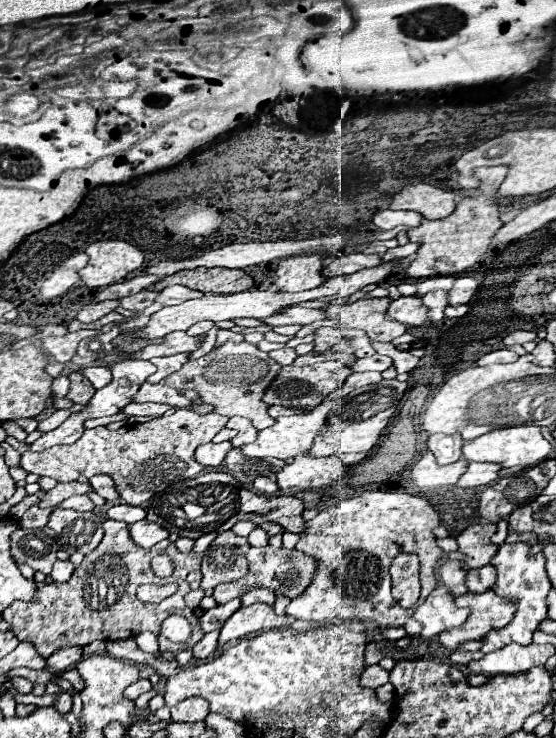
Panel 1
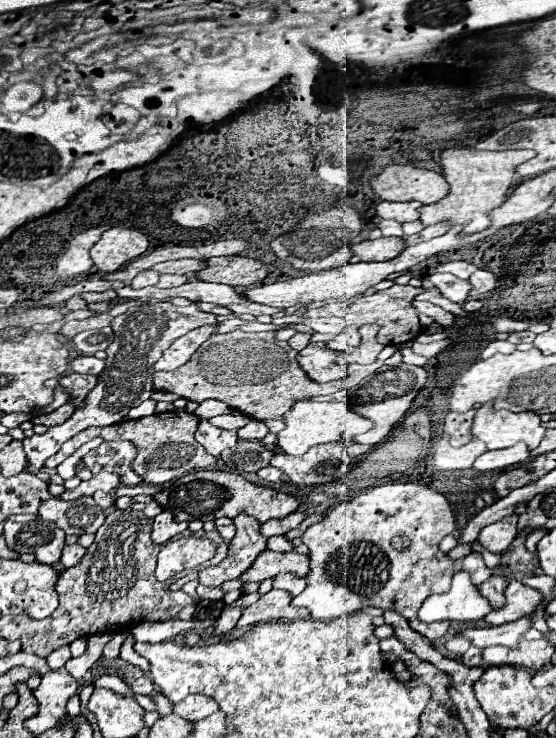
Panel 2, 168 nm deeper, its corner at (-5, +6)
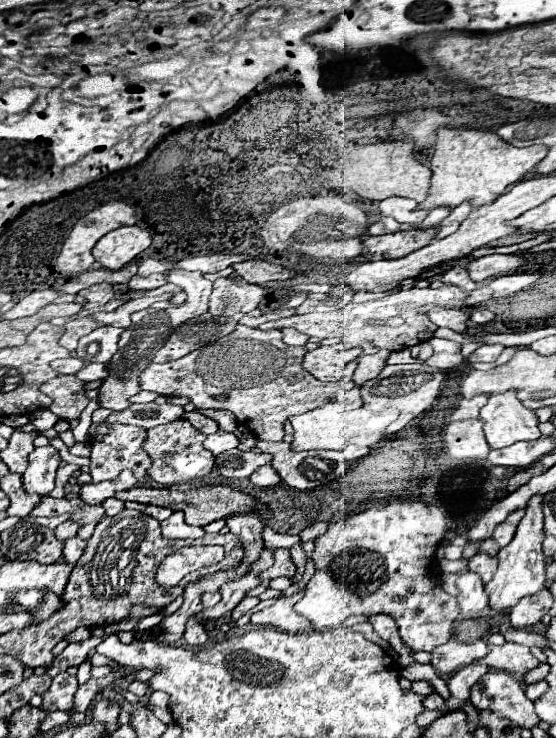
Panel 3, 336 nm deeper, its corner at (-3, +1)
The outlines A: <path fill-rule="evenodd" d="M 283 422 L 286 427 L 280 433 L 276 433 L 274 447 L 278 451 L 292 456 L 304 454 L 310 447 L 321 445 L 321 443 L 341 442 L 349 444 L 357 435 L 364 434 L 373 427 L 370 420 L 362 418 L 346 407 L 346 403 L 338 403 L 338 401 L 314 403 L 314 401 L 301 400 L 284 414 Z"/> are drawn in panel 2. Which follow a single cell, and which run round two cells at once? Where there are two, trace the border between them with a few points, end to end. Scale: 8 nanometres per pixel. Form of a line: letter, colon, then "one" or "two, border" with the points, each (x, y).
A: one

